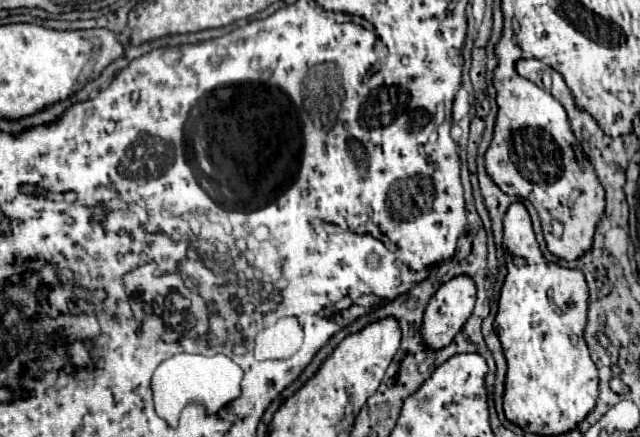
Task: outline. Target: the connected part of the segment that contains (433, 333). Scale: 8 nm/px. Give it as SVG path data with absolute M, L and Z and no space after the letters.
M465 275L453 277L451 281L447 281L445 285L441 285L435 291L435 295L429 299L429 305L427 305L425 317L423 317L423 325L421 325L421 337L423 337L425 345L429 345L429 349L443 349L461 331L461 327L465 325L465 321L469 319L469 315L473 311L475 291L477 291L475 283Z

